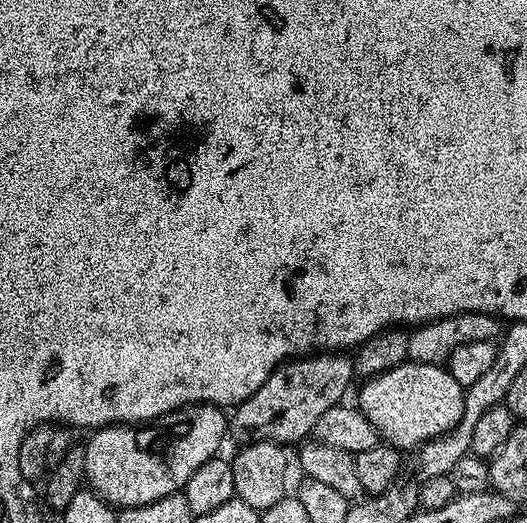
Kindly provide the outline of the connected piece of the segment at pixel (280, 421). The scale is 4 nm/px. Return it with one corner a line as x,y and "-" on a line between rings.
320,351
280,364
251,398
232,409
233,416
231,412
227,420
232,437
234,434
242,445
261,440
282,446
300,443
312,435
319,418
323,418
327,410
344,401
341,399
352,380
355,380
352,359
340,351

